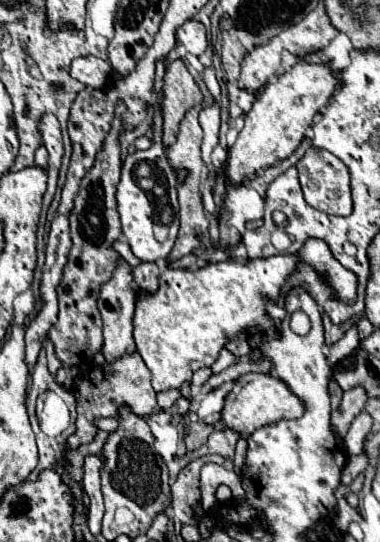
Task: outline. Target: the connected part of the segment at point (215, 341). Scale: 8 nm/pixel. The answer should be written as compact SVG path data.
M310 239L306 241L306 245L302 247L302 251L298 255L276 255L276 257L266 257L266 259L252 259L242 263L236 263L232 259L220 261L220 263L212 263L206 267L200 267L196 271L192 269L172 269L168 267L162 275L160 275L160 287L156 293L146 293L140 291L140 287L136 289L136 309L134 309L134 341L138 343L138 353L144 359L146 367L152 373L152 387L156 393L160 391L168 391L172 387L182 387L186 381L192 379L192 373L198 371L200 367L210 367L216 359L220 349L226 343L226 337L234 337L240 331L246 331L250 325L256 325L260 331L274 331L274 327L270 325L268 317L264 315L264 305L266 301L276 301L282 283L286 281L286 277L290 275L290 271L296 267L296 261L306 261L310 263L314 269L318 269L318 273L322 273L328 283L334 289L334 295L340 301L352 303L356 297L356 277L354 273L346 271L338 261L334 261L334 257L330 257L330 249L324 241L318 239Z

